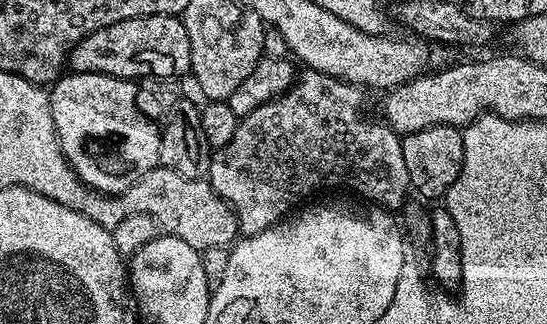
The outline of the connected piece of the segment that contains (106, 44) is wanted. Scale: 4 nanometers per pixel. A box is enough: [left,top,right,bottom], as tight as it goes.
[70,16,191,82]

